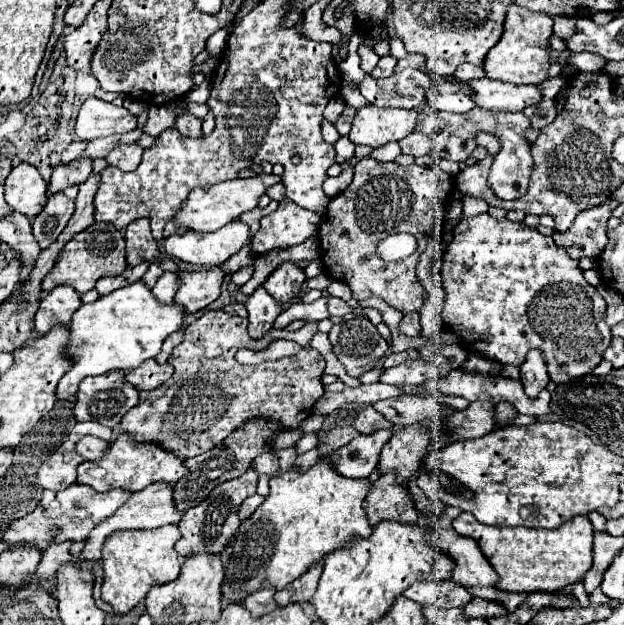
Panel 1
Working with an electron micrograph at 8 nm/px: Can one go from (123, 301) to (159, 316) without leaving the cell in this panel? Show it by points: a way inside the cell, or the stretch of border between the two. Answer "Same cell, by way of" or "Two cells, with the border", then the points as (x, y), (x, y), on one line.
Same cell, by way of (140, 314)

